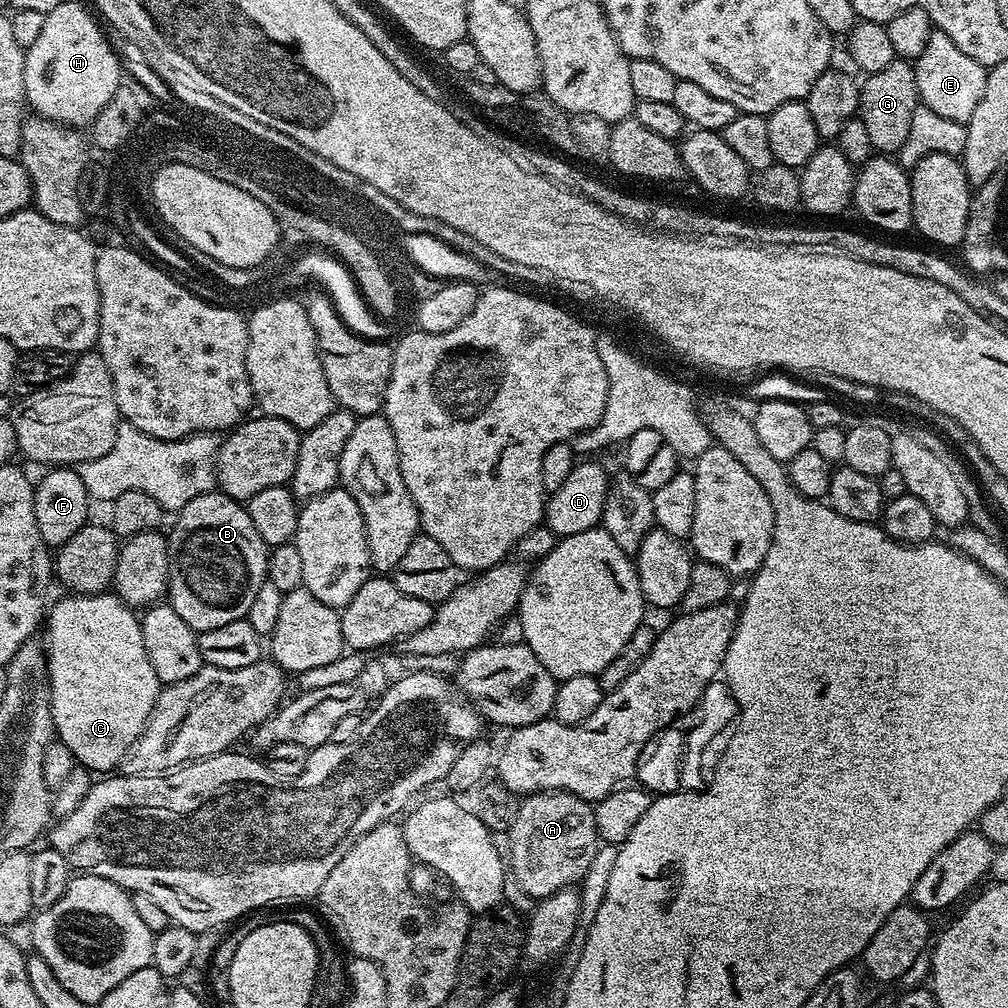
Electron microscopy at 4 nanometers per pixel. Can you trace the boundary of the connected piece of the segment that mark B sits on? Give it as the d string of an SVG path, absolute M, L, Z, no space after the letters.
M213 490L191 500L175 513L173 520L176 521L172 532L167 533L167 603L197 634L245 619L258 595L258 586L268 579L270 551L262 538L258 538L247 507Z

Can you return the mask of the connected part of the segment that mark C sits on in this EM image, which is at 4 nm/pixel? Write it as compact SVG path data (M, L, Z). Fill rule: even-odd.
M62 596L53 608L51 605L47 609L46 623L42 628L42 643L48 657L52 727L58 739L74 754L77 765L84 765L96 774L108 774L123 760L138 734L142 734L162 685L158 674L154 674L154 666L150 666L150 658L146 658L140 616L119 596Z

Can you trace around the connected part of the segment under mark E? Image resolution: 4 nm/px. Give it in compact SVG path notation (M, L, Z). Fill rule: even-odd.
M935 30L930 34L930 42L926 42L926 50L922 50L922 54L914 62L914 67L919 103L934 110L934 114L939 114L942 118L950 118L950 122L967 125L978 102L982 102L982 94L986 94L988 68L974 62L970 54L962 54L962 50L954 46L953 40Z

